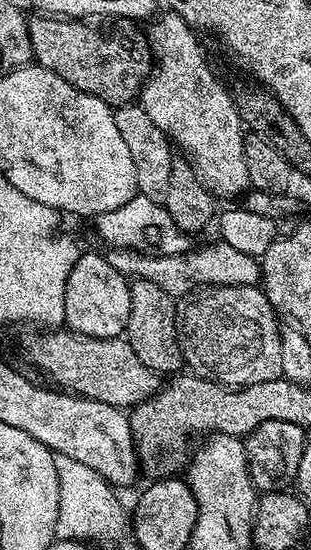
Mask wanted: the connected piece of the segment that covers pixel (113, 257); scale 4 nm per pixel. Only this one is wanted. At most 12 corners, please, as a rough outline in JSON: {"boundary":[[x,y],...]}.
{"boundary":[[215,240],[174,256],[113,249],[125,278],[174,300],[202,286],[254,286],[256,256]]}

